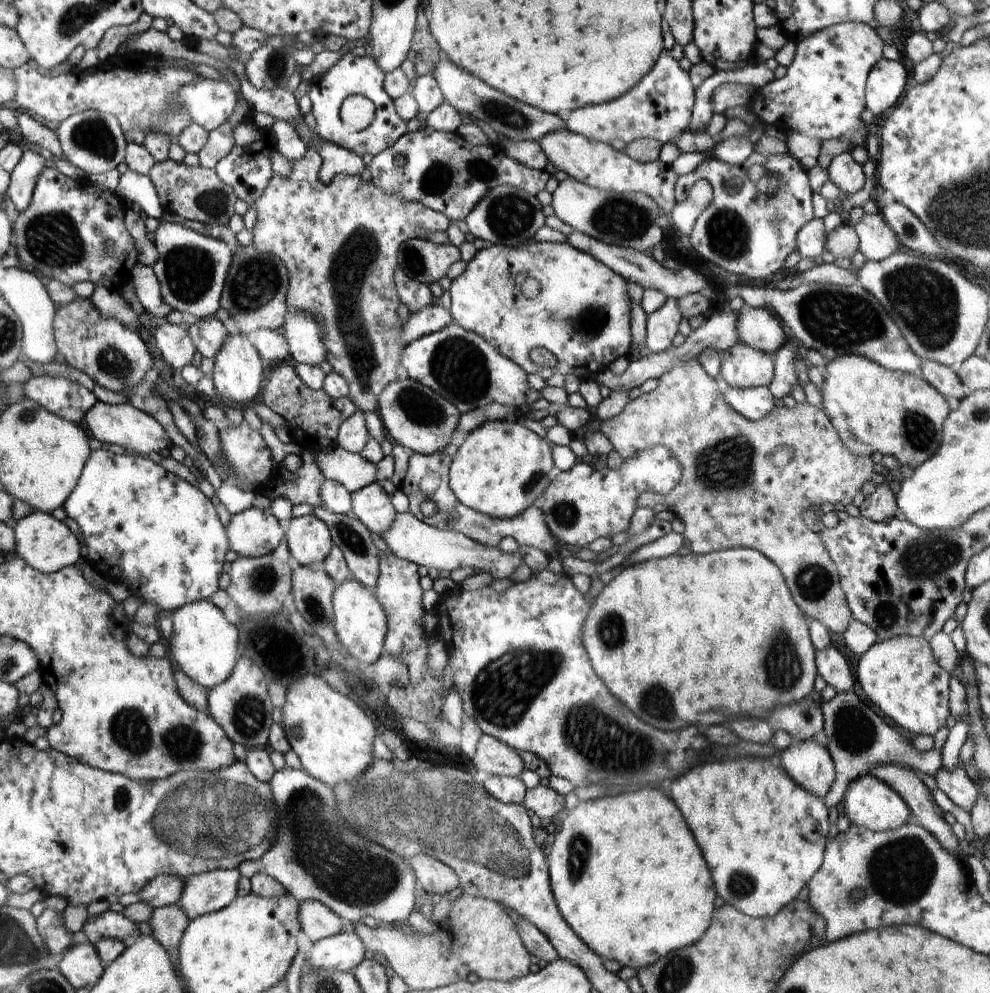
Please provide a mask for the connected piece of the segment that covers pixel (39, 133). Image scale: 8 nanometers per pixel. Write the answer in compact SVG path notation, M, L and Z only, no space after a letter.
M22 110L15 111L17 120L17 131L22 134L28 142L38 144L42 148L47 148L56 156L62 159L63 150L56 136L56 133L36 121L33 116L25 114Z

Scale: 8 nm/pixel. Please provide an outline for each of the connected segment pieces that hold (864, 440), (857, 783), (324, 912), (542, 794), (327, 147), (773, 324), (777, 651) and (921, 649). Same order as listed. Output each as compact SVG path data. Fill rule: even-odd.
M844 355L835 358L823 368L825 381L820 394L824 412L834 425L840 440L855 455L870 457L874 452L893 456L899 466L910 466L913 470L928 460L942 440L943 424L950 414L945 399L931 384L917 374L891 371L882 368L862 355Z
M870 774L860 775L848 784L844 791L843 800L840 802L839 809L846 814L850 824L864 827L871 831L893 831L903 827L908 823L909 816L912 814L904 799L900 798L887 784L873 777Z
M313 900L300 902L299 923L301 932L313 943L344 931L342 919L321 902Z
M537 785L527 789L522 806L532 810L538 818L549 824L555 815L560 815L565 808L565 796L554 791L548 785Z
M318 132L315 138L319 143L317 153L322 161L322 168L319 172L322 180L329 182L335 174L350 176L362 174L366 165L359 154L323 139Z
M747 306L740 310L738 330L741 342L754 350L774 355L788 339L784 325L768 310Z
M726 549L708 553L707 555L689 554L686 556L669 555L656 557L636 563L625 568L620 574L605 586L592 605L583 626L583 645L588 653L592 668L598 678L606 684L616 700L620 700L628 710L632 710L640 720L648 722L660 730L680 730L688 724L692 726L712 726L726 724L732 716L714 714L716 708L728 708L732 714L746 714L750 718L768 718L768 714L778 706L793 705L808 697L814 691L814 679L817 675L815 652L812 644L807 620L804 613L794 602L780 569L756 549Z
M904 635L873 644L860 657L855 676L868 702L878 706L901 730L934 736L946 725L951 676L936 662L926 639Z

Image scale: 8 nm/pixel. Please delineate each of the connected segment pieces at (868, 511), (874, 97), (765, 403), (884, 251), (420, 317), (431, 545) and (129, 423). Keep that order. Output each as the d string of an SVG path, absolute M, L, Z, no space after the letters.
M884 483L876 485L875 492L865 498L859 509L864 518L875 523L881 523L899 516L895 494Z
M882 58L869 72L865 88L865 107L877 117L896 106L905 93L908 72L898 61Z
M719 375L716 379L721 395L727 400L727 403L740 416L748 420L760 420L779 405L768 387L734 388L724 380L722 375Z
M880 212L876 215L864 213L862 219L852 228L859 238L859 250L867 260L881 261L890 255L906 251Z
M437 304L417 313L410 311L408 321L403 322L401 320L401 323L401 343L404 343L406 346L409 342L421 336L429 335L446 328L450 323L454 323L454 320L449 310Z
M398 513L392 526L385 532L382 539L394 556L412 561L418 566L434 567L436 570L456 570L470 566L477 572L488 572L494 580L497 578L510 578L512 573L522 562L520 551L505 553L499 547L487 547L462 533L450 529L440 530L418 520L412 513Z
M95 400L93 407L85 414L85 420L92 436L105 445L118 444L122 448L134 450L138 455L150 454L150 452L165 454L170 448L169 437L164 427L154 417L136 409L128 402L111 405Z

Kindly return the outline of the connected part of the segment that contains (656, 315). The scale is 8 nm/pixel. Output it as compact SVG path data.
M666 299L664 306L647 315L645 343L650 352L659 353L672 346L672 338L678 334L678 324L683 316L678 299Z

